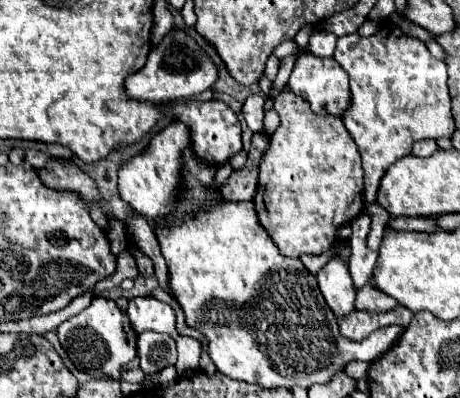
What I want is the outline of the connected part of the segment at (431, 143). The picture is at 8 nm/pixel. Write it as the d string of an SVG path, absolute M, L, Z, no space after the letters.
M424 139L424 141L414 143L410 155L414 155L414 157L430 157L436 149L438 149L438 145L436 145L434 139Z

